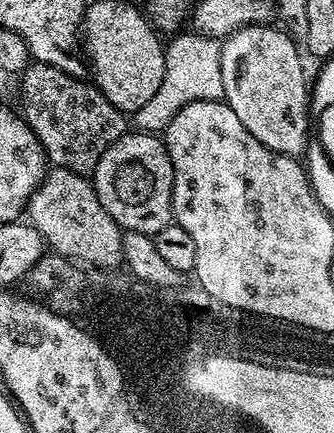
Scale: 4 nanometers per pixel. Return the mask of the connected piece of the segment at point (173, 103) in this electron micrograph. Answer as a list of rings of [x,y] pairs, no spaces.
[[[196,30],[188,31],[174,35],[170,39],[174,40],[164,45],[163,82],[159,82],[159,90],[155,90],[154,96],[135,113],[136,127],[140,131],[150,134],[164,133],[171,118],[175,118],[175,114],[179,114],[183,106],[200,100],[225,99],[220,43],[214,37],[203,36]]]

